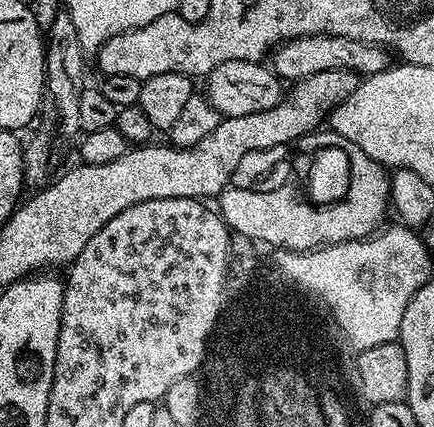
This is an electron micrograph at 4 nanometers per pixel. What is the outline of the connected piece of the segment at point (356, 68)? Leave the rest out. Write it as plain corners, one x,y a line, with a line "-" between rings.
328,33
311,34
308,37
292,38
281,43
273,53
272,68
285,81
295,82
328,70
352,71
363,77
370,77
376,72
386,70
392,62
391,53
381,46
369,42
352,40
350,37
336,37

